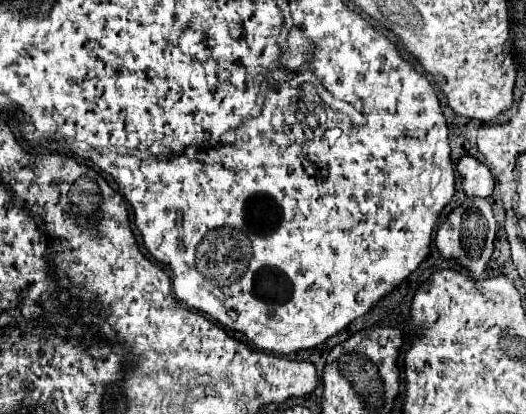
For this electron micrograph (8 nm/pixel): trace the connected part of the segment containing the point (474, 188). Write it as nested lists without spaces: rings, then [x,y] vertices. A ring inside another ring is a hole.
[[[462,155],[458,165],[456,165],[462,187],[466,195],[476,195],[476,197],[490,197],[494,189],[494,177],[486,165],[482,165],[476,157],[472,155]]]

